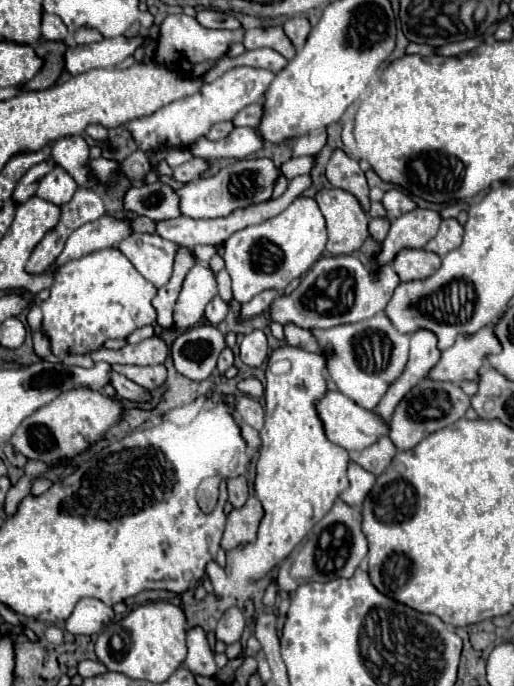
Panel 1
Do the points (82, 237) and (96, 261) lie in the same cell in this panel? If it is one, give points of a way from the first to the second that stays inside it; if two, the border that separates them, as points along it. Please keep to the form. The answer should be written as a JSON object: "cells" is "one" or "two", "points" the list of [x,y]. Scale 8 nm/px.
{"cells":"two","points":[[50,274],[57,266],[62,266],[71,260],[82,258],[87,254],[91,254],[91,252],[118,247]]}

